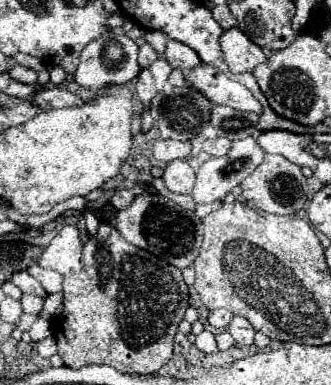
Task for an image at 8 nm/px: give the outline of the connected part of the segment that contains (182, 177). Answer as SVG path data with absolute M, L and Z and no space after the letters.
M173 160L165 166L163 180L171 192L189 194L195 184L195 172L187 160Z

